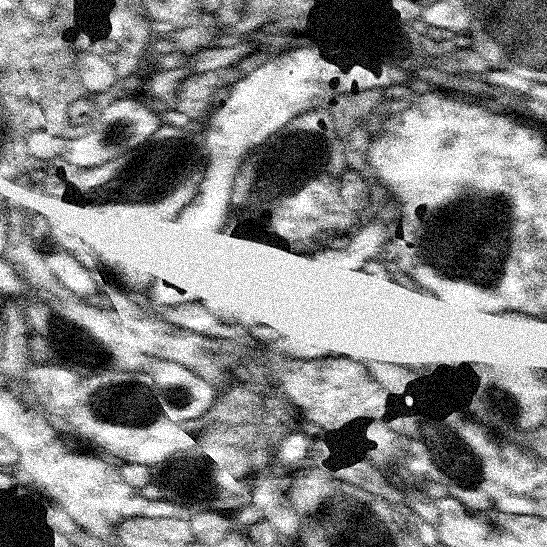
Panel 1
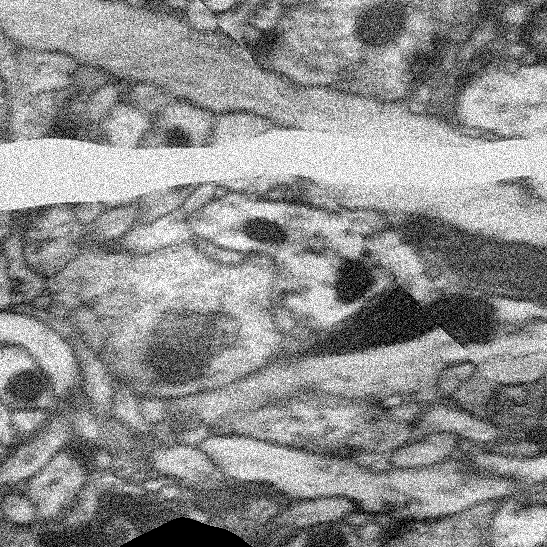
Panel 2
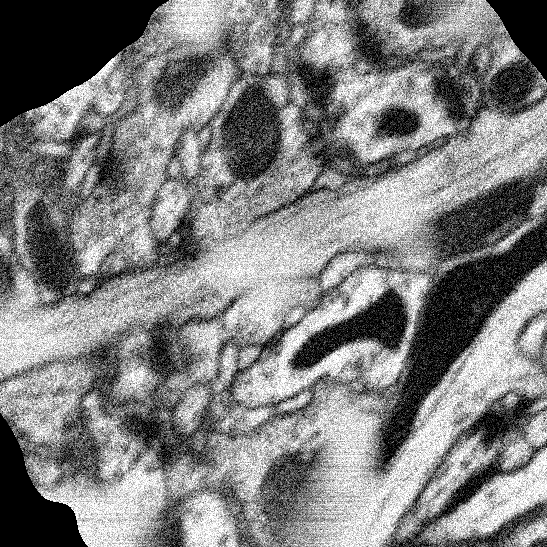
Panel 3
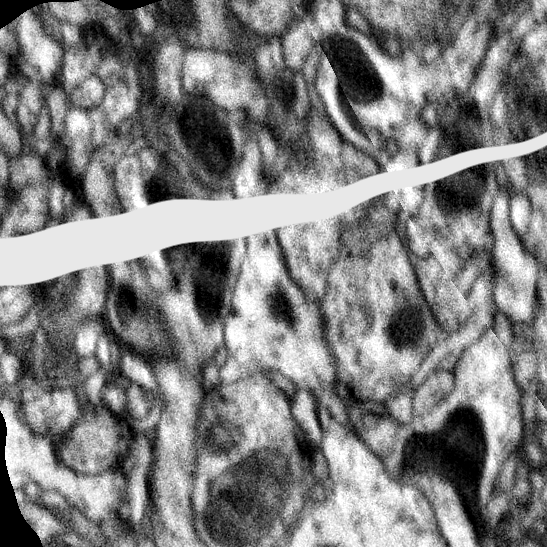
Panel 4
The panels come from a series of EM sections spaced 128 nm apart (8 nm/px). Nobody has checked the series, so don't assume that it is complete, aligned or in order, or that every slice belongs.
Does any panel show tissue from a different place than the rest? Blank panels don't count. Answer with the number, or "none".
none

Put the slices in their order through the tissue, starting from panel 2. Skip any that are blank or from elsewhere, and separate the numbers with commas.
2, 3, 4, 1

